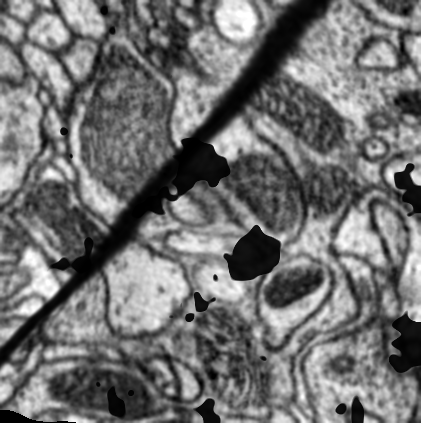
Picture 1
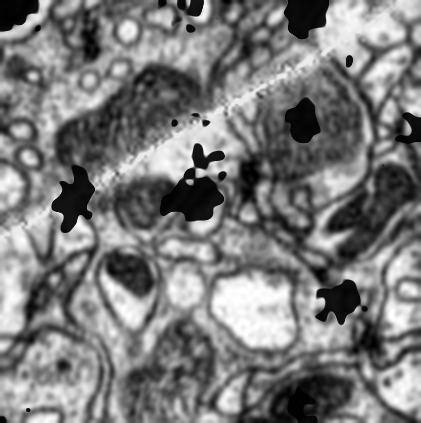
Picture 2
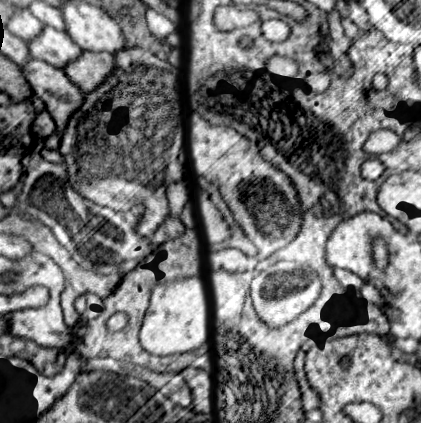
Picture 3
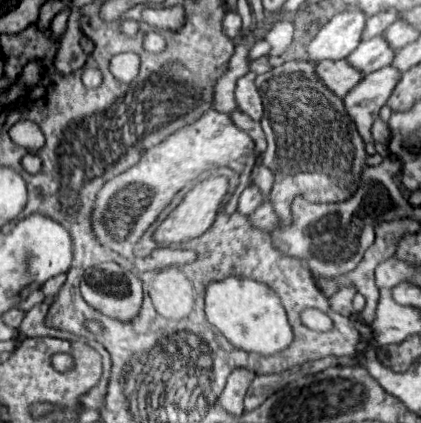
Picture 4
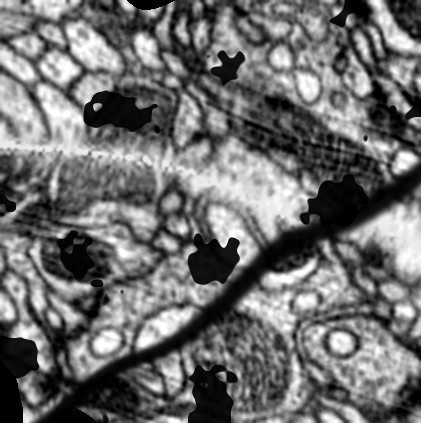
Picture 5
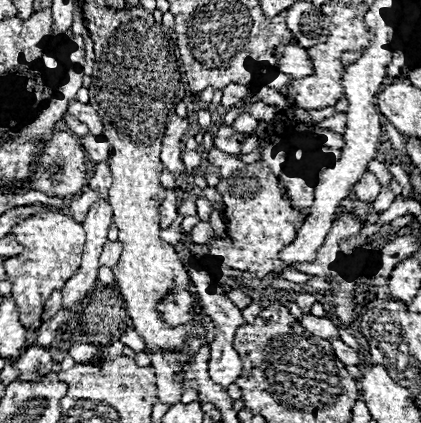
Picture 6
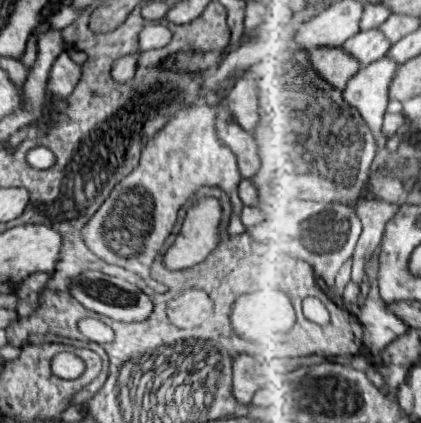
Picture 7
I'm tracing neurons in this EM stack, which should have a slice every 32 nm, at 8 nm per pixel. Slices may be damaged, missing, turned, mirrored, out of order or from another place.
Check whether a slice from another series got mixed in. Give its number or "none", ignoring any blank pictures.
6

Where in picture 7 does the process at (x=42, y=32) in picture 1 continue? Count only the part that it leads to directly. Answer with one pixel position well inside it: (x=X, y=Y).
(x=368, y=47)

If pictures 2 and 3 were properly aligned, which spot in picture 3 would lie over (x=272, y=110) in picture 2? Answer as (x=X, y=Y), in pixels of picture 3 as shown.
(x=167, y=119)

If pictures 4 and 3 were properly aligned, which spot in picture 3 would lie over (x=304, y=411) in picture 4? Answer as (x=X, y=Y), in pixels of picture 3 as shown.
(x=128, y=411)

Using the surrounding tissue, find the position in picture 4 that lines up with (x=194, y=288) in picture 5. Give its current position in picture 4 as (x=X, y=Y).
(x=225, y=262)

